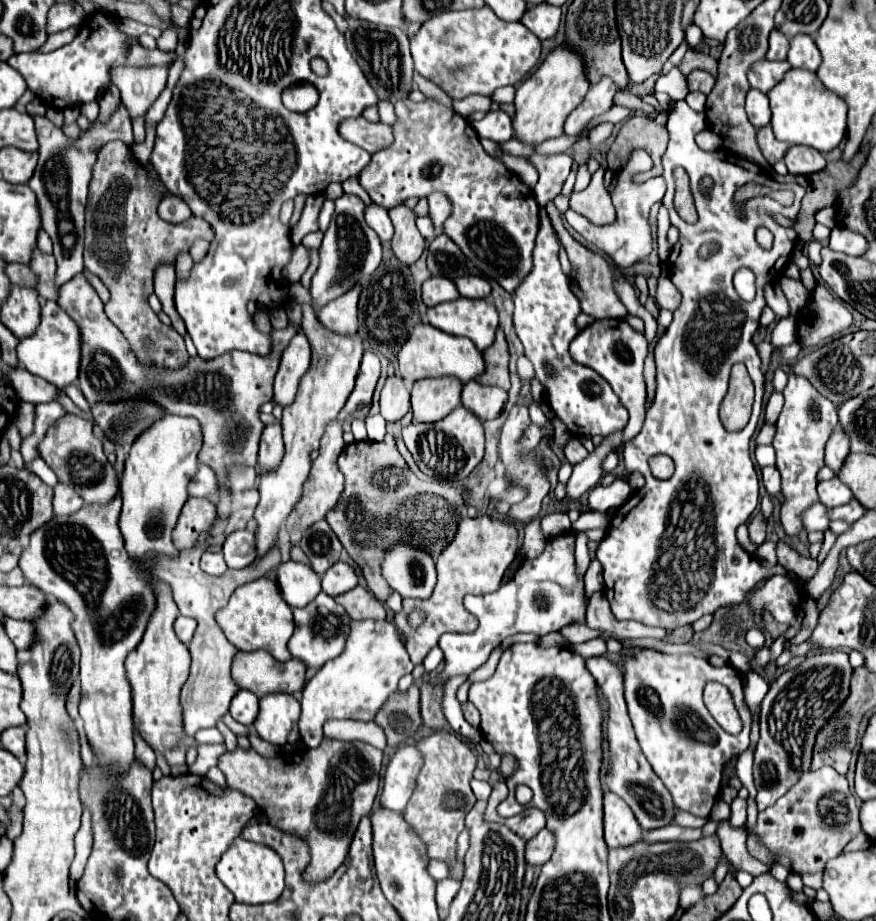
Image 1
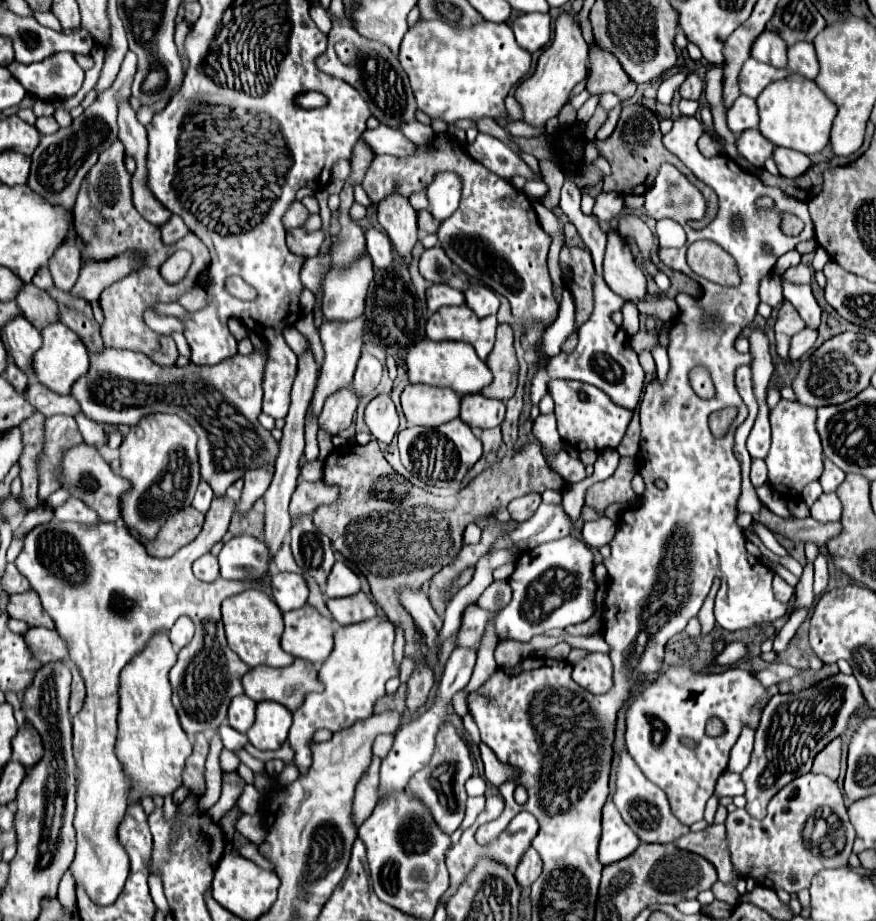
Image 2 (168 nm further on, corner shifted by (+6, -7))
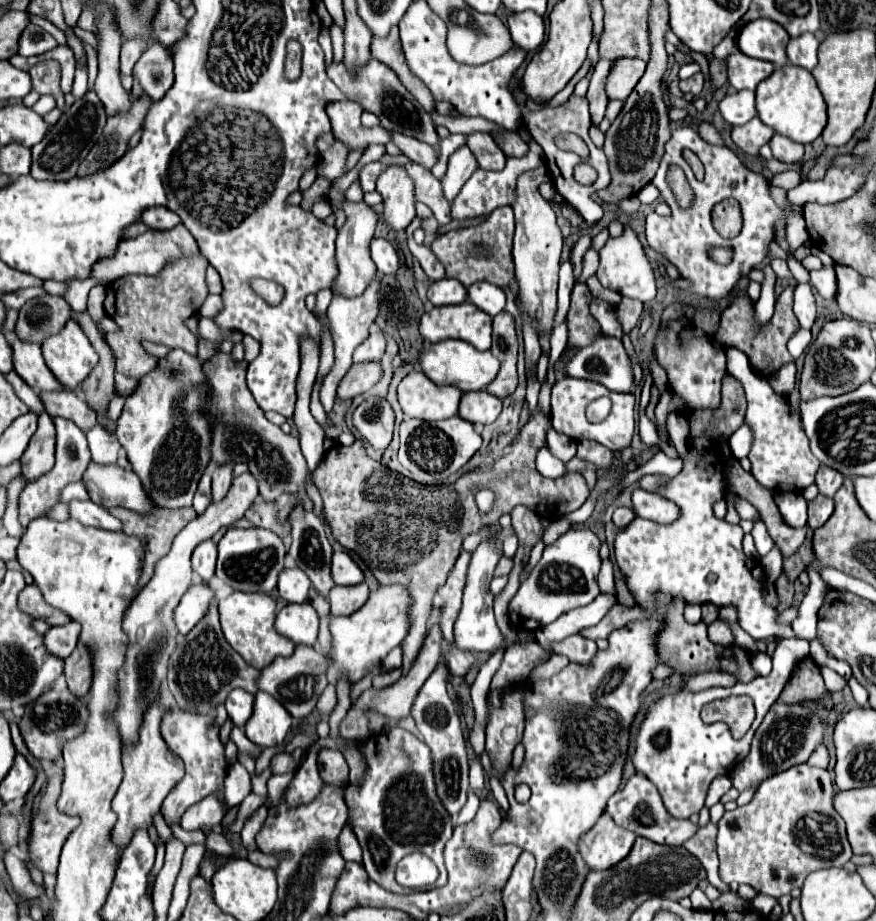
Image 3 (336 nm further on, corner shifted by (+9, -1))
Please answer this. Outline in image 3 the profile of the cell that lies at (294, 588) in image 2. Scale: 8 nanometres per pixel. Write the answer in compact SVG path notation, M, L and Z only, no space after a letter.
M284 568L278 578L278 590L286 602L304 602L308 600L310 580L300 568Z

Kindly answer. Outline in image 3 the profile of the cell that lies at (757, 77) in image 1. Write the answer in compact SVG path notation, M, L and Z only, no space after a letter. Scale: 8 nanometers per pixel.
M734 52L726 58L728 84L736 90L756 90L756 86L774 72L774 64Z

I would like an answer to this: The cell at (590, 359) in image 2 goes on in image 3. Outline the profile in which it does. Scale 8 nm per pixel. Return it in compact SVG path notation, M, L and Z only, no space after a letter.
M604 334L594 344L578 350L566 364L566 372L572 378L600 382L614 392L630 392L632 388L630 358L622 342Z

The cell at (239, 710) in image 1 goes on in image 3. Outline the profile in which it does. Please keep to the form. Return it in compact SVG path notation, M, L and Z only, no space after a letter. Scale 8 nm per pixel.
M232 690L226 698L228 716L238 728L244 728L246 720L252 716L252 706L254 706L254 696L246 690Z

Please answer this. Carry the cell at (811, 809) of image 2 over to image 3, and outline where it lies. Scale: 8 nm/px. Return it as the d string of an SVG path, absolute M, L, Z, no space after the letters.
M808 764L794 766L782 774L774 774L762 782L750 804L726 812L718 822L718 840L716 850L720 858L720 878L726 884L738 882L752 886L758 894L780 898L790 894L794 888L802 888L804 878L820 868L844 866L852 858L852 848L846 838L844 820L832 806L834 786L828 770L812 768Z

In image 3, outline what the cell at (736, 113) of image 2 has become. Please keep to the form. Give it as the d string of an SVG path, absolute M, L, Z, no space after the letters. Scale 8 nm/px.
M740 90L734 94L728 94L720 102L720 112L724 120L732 126L740 126L750 122L756 116L756 106L754 106L754 92L750 90Z

